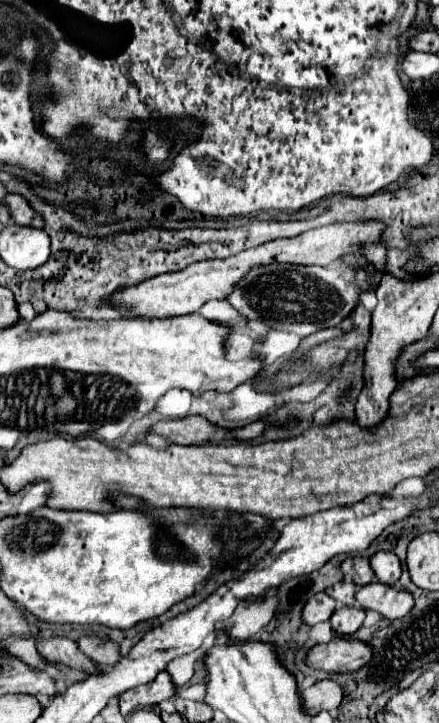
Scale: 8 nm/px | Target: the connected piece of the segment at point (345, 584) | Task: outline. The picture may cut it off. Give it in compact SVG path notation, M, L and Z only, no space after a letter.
M339 581L335 585L331 585L331 589L325 589L325 593L335 599L337 603L345 605L345 607L353 607L355 605L355 587L351 585L351 581Z

